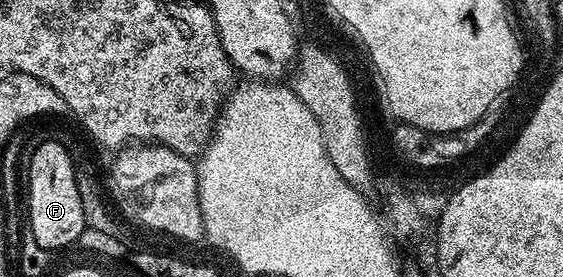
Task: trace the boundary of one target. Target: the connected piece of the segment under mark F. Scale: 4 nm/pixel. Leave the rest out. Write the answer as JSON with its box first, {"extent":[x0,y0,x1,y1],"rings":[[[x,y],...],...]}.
{"extent":[27,141,87,251],"rings":[[[43,141],[31,153],[31,166],[27,169],[27,213],[31,216],[29,227],[41,247],[52,251],[63,249],[66,245],[75,245],[80,240],[87,220],[81,207],[81,195],[77,191],[75,164],[68,146],[59,141]]]}

